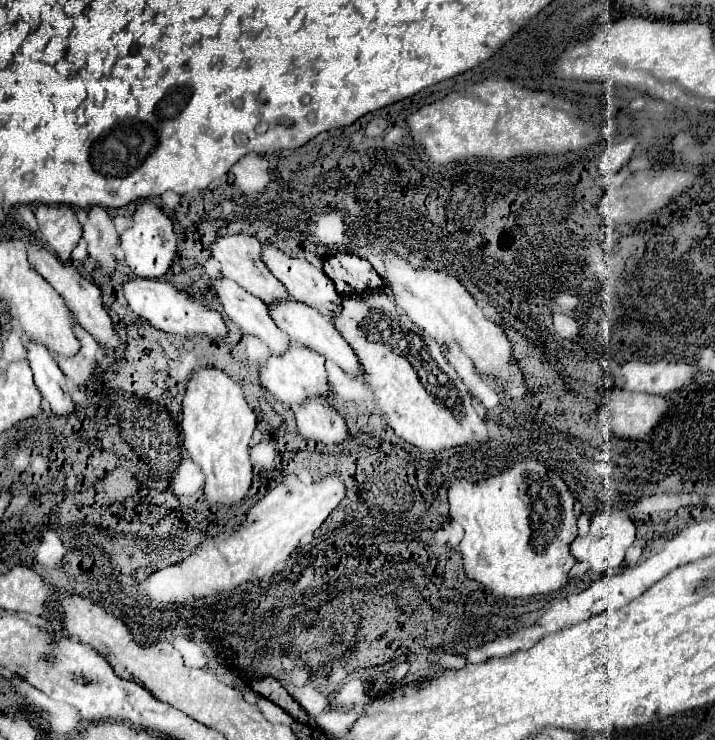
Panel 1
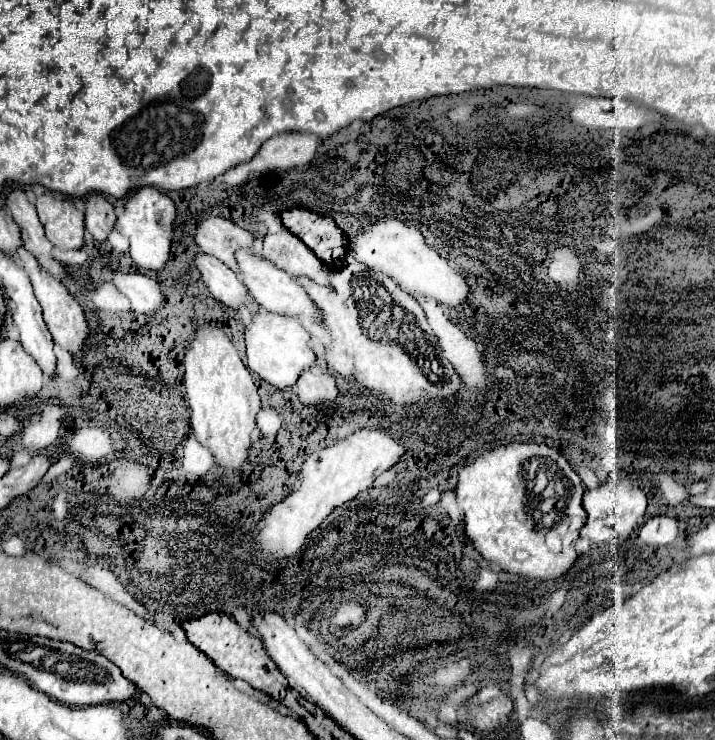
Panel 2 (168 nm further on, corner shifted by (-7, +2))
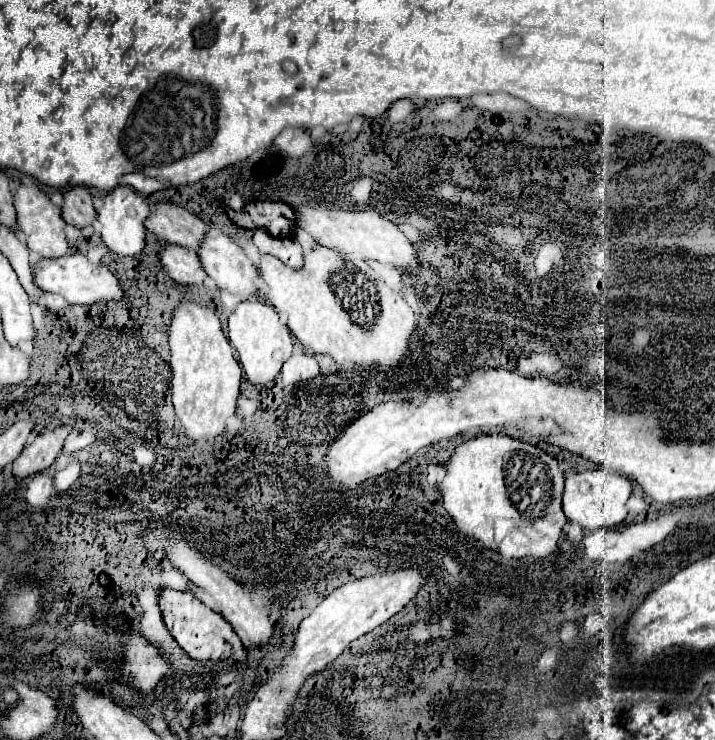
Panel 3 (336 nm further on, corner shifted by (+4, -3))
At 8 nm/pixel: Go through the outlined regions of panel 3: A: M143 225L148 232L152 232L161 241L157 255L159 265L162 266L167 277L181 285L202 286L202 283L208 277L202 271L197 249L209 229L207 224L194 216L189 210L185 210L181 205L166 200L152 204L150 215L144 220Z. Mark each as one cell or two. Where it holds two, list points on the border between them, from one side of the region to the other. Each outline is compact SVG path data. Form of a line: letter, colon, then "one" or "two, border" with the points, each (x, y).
A: two, border (161, 242), (173, 242), (196, 251)

